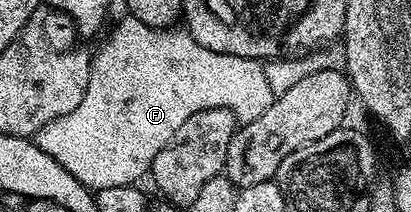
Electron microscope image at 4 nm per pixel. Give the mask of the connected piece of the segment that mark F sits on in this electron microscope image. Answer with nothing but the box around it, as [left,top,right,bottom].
[33,16,276,192]

